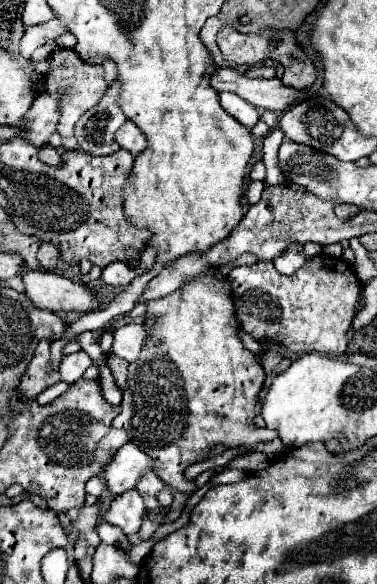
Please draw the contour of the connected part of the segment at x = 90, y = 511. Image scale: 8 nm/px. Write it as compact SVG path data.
M97 502L97 504L93 504L93 506L83 506L81 510L79 510L79 518L75 520L75 522L71 522L71 526L77 530L77 532L83 532L85 534L85 538L87 538L87 542L91 544L91 546L97 546L101 540L93 540L93 526L97 524L97 520L99 520L99 516L105 512L105 506L101 504L101 502Z

